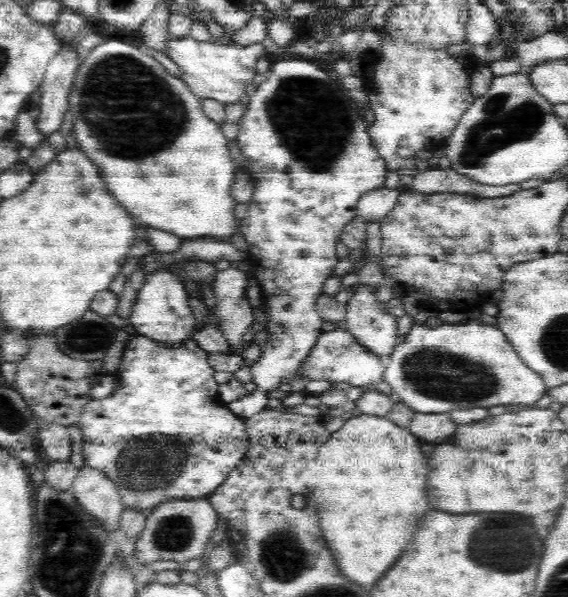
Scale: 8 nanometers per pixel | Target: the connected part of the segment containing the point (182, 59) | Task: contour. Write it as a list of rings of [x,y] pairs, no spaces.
[[[187,36],[169,40],[165,53],[179,66],[183,72],[181,78],[200,99],[210,98],[223,104],[233,104],[250,93],[253,77],[257,74],[257,60],[265,56],[265,47],[261,42],[251,46],[231,45],[231,42],[220,45],[213,40],[199,42]]]

